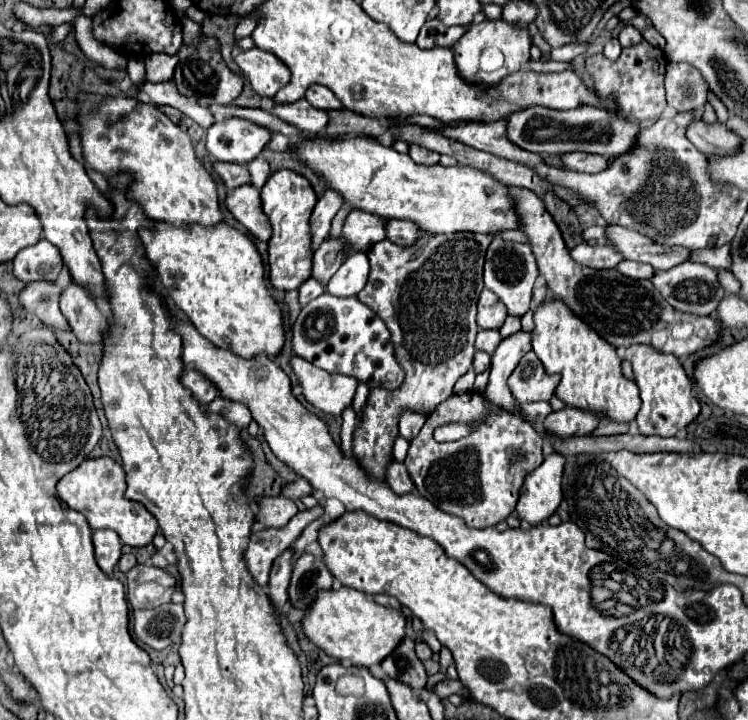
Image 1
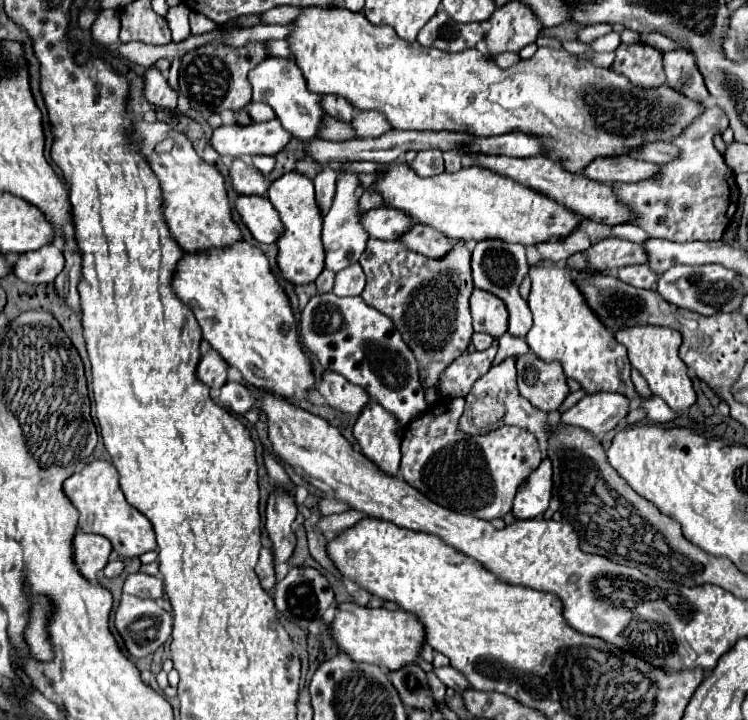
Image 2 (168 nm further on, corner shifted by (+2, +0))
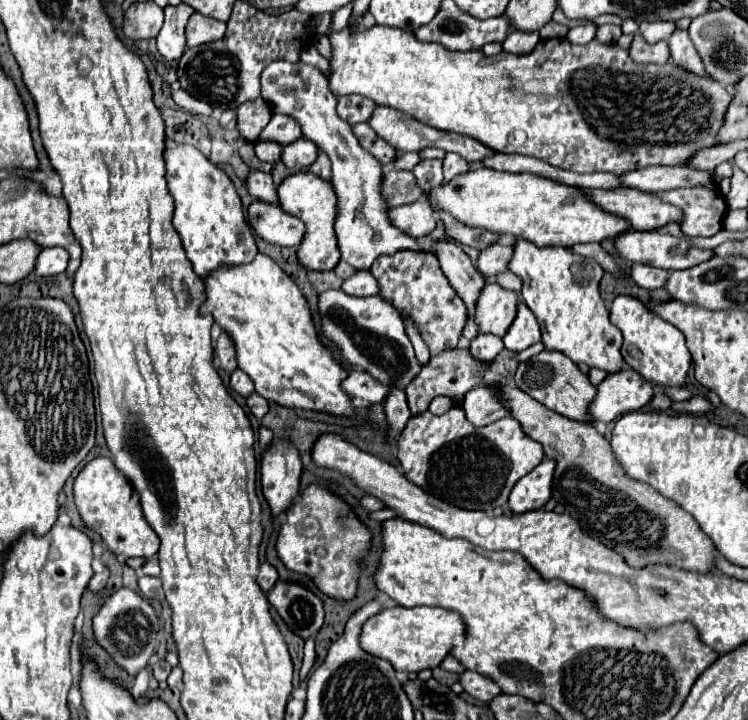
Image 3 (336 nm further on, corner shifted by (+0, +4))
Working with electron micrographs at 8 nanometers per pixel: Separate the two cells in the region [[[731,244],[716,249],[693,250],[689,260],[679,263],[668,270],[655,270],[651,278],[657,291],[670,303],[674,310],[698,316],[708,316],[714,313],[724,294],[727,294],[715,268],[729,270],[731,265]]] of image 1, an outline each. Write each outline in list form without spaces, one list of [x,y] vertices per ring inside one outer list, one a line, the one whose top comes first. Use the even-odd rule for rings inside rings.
[[[731,244],[716,249],[693,250],[689,260],[692,263],[708,265],[712,268],[729,270],[731,265]]]
[[[690,260],[679,263],[668,270],[655,270],[651,278],[657,291],[670,303],[674,310],[698,316],[708,316],[714,313],[724,294],[727,294],[719,279],[715,268],[700,263],[692,263]]]

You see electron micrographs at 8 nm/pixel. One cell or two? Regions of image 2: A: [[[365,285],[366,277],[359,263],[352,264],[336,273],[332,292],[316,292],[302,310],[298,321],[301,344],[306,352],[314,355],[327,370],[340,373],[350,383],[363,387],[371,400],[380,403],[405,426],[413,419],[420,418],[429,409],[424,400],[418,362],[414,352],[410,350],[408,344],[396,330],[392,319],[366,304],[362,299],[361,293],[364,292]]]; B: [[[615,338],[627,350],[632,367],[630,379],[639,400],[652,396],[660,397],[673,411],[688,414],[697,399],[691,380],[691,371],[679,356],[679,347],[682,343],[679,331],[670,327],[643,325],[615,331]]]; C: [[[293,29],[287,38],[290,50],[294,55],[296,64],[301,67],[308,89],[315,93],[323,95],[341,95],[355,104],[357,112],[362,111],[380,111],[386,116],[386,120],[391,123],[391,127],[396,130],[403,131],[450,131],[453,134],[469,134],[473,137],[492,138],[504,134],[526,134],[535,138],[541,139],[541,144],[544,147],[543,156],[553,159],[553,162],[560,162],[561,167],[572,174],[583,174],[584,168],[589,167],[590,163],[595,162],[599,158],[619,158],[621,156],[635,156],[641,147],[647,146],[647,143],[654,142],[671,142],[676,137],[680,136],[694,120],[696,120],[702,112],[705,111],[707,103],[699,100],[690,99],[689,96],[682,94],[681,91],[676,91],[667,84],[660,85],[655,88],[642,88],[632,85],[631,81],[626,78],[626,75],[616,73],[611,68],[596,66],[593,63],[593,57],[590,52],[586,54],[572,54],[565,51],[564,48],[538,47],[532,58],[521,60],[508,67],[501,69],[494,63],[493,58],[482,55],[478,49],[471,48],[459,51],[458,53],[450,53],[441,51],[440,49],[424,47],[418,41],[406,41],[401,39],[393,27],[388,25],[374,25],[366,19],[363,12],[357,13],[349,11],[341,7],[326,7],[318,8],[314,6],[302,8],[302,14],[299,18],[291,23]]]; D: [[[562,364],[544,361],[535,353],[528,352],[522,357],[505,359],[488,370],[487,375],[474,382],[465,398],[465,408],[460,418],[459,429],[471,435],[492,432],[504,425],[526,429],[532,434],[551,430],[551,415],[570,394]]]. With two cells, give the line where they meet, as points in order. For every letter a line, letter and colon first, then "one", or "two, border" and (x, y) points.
A: two, border (332, 292), (338, 295), (360, 296)
B: two, border (632, 368), (639, 372), (653, 395)
C: one
D: two, border (515, 360), (518, 391), (531, 404), (550, 415)

